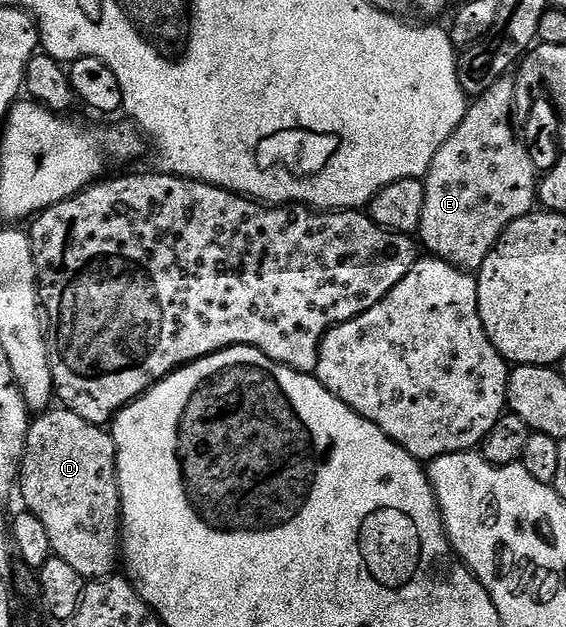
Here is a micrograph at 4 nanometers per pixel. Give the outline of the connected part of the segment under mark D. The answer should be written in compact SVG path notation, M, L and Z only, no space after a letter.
M52 408L47 412L41 413L39 416L31 419L28 428L28 439L24 445L24 458L20 462L18 471L18 494L24 497L27 513L38 516L38 520L42 520L42 524L46 528L46 533L50 536L50 544L52 545L53 555L62 560L66 560L66 564L76 569L85 580L99 580L107 578L113 573L112 570L118 566L118 559L122 554L122 531L120 529L120 489L118 488L118 480L116 479L116 445L112 440L112 435L107 429L90 424L86 420L82 420L82 416L78 416L73 410L63 408Z

